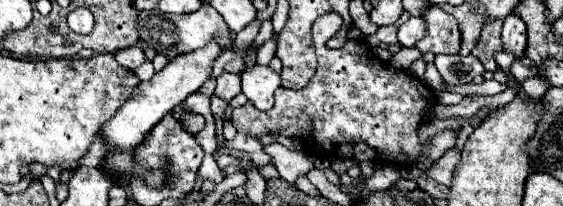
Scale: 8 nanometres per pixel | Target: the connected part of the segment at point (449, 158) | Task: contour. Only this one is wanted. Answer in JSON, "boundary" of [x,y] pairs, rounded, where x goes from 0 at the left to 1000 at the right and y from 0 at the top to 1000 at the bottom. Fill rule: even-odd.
{"boundary":[[[813,728],[794,733],[778,782],[764,811],[764,820],[755,825],[755,845],[764,854],[773,879],[782,893],[789,893],[799,908],[803,893],[803,854],[806,816],[817,786],[819,738]]]}

